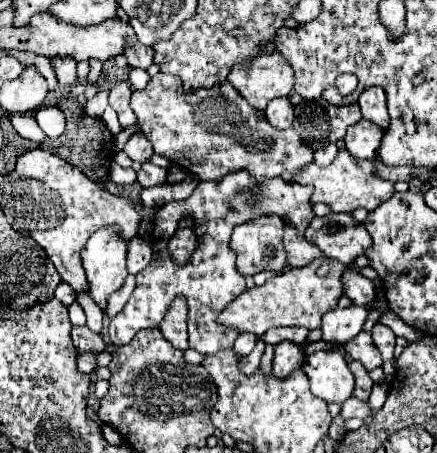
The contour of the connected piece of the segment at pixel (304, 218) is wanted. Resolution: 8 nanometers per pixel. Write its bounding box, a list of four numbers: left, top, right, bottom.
[109,172,315,354]

